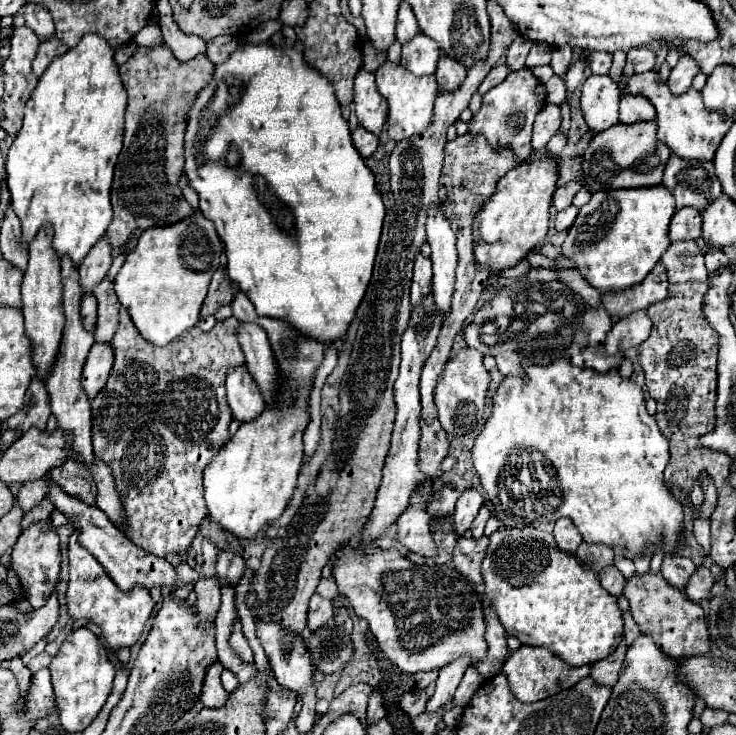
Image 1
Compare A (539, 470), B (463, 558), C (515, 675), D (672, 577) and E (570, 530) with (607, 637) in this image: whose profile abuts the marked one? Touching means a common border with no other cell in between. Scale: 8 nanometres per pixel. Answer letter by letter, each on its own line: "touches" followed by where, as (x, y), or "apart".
A: touches (508, 527)
B: touches (481, 561)
C: touches (557, 655)
D: apart
E: touches (559, 547)

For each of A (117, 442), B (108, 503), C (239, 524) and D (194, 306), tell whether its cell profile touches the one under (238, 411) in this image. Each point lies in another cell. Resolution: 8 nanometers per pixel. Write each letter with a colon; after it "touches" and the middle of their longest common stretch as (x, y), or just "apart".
A: touches (225, 390)
B: apart
C: touches (255, 418)
D: apart

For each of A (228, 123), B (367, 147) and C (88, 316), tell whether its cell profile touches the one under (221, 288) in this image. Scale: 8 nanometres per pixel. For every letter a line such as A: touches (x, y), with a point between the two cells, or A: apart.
A: touches (230, 280)
B: apart
C: apart

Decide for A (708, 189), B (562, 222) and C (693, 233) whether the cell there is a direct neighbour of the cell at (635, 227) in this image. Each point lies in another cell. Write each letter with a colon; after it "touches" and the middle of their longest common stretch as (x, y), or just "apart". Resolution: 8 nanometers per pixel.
A: touches (671, 194)
B: touches (575, 219)
C: touches (668, 227)

